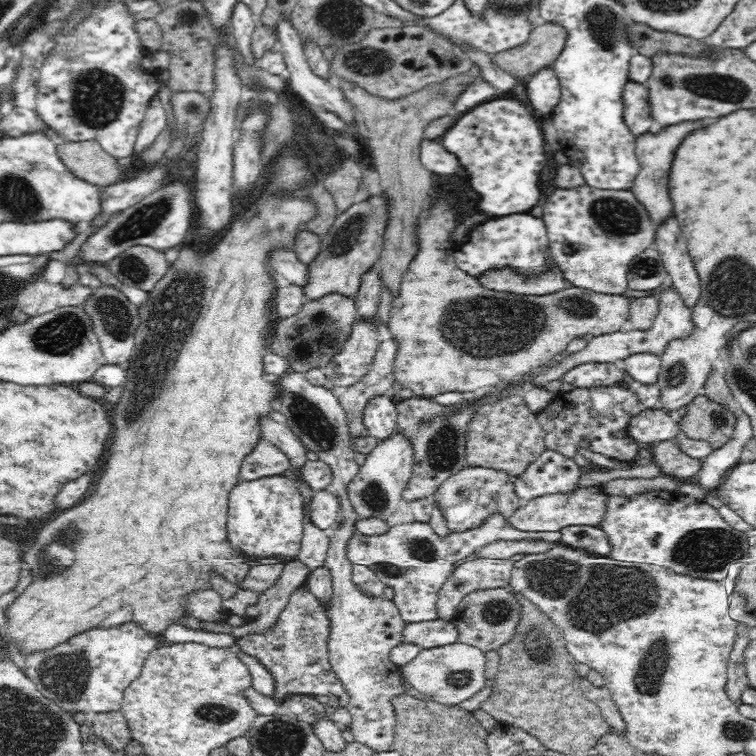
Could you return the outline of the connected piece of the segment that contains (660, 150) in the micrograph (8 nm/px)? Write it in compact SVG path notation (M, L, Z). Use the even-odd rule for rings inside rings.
M686 120L676 126L672 124L670 128L664 126L660 132L644 132L637 136L635 151L640 163L640 172L633 181L631 192L648 212L649 219L655 226L672 216L672 200L668 200L668 168L672 166L672 152L676 152L676 144L680 144L680 140L684 140L684 136L688 136L688 132L694 132L696 128L704 128L704 122Z

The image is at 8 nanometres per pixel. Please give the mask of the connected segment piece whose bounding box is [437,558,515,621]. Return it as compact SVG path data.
M512 558L464 560L438 591L438 618L452 621L462 599L474 590L507 587L514 563Z

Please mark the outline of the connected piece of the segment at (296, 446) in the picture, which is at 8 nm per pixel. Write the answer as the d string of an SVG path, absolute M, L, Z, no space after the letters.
M274 418L263 419L262 437L277 446L290 457L292 468L302 467L306 462L306 447L288 426L277 422Z

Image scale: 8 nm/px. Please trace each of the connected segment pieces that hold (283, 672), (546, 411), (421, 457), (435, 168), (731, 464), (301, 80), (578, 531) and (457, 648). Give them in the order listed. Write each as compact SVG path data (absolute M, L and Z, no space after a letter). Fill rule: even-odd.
M300 587L290 595L274 626L264 632L248 632L237 638L235 643L240 651L256 657L271 673L275 681L275 695L271 698L275 702L282 704L290 695L312 695L319 699L332 695L338 697L340 707L347 708L348 694L329 664L329 636L330 619L322 608L322 601L316 600L306 587Z
M626 376L625 380L616 385L596 388L578 388L571 391L560 391L551 400L548 406L535 413L538 423L546 432L544 444L547 450L554 450L570 458L575 456L581 449L581 440L590 442L590 451L600 453L616 461L634 463L639 454L639 445L628 436L627 428L631 418L644 410L635 391L627 388L628 383L635 382Z
M414 396L404 400L398 399L396 408L395 433L408 437L414 451L412 476L404 489L403 500L410 502L431 499L449 476L468 466L465 441L469 421L478 411L477 406L464 406L462 410L455 410L453 406L442 405L433 399Z
M424 138L421 140L419 149L421 163L434 174L456 176L462 172L458 158L446 152L439 140Z
M741 412L741 415L737 417L732 438L702 460L700 470L694 476L694 484L686 480L677 492L697 501L704 501L708 494L714 494L714 490L722 484L725 476L740 463L744 444L752 437L750 417Z
M282 18L282 20L278 20L275 32L278 48L283 52L283 57L287 66L289 77L288 84L290 85L290 88L292 88L302 100L306 100L306 102L310 102L310 104L324 106L328 112L335 112L335 114L337 114L342 120L345 120L345 122L352 122L354 118L358 119L358 111L351 101L346 98L346 95L343 93L340 86L337 85L337 82L324 82L324 79L320 79L320 77L312 72L304 53L304 40L302 40L301 35L294 28L291 19Z
M570 526L561 528L559 531L559 545L584 549L605 557L612 550L608 535L599 526Z
M456 641L443 647L421 649L414 660L401 668L401 674L410 681L416 691L425 694L432 702L454 706L472 698L486 687L486 662L485 653L480 648Z

